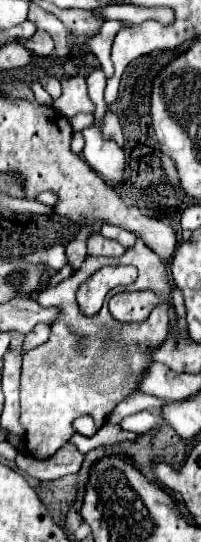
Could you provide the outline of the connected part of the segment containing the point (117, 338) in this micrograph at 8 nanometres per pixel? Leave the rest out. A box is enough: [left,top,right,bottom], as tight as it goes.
[20,236,172,460]

